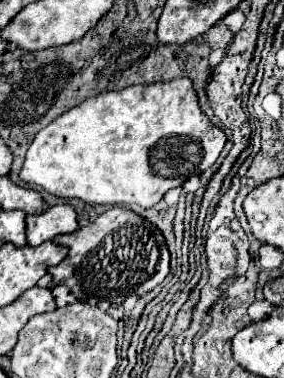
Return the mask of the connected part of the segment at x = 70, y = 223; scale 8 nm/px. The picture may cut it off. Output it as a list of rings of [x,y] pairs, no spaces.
[[[55,205],[45,213],[27,215],[27,245],[41,245],[61,233],[73,233],[77,227],[77,213],[71,205]]]

